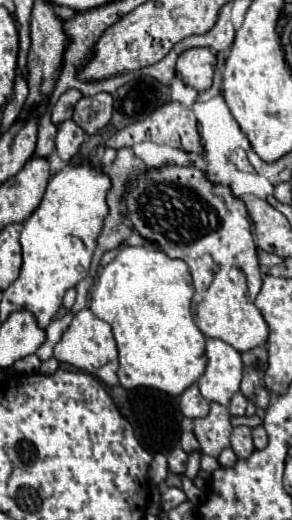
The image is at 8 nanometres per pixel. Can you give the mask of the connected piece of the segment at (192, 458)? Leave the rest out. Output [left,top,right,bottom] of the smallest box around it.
[185,452,201,480]

